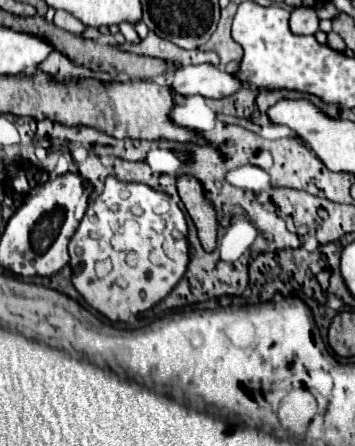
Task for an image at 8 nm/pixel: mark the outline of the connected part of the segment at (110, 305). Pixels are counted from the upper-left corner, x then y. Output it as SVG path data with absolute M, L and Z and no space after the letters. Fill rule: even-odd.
M109 176L105 180L103 192L89 202L83 220L69 242L73 286L85 298L85 302L105 318L113 322L125 322L131 314L153 308L183 278L189 262L185 232L187 224L183 212L165 192L157 192L139 182L119 182L115 176ZM99 262L109 264L109 270L105 270L105 274L99 270Z

